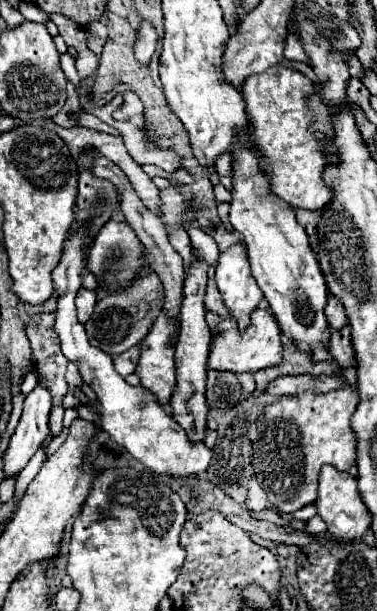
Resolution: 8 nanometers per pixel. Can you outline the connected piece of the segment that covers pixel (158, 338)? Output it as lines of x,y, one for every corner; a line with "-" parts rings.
161,309
159,315
155,317
155,321
153,321
149,333
139,343
141,357
139,357
135,375
141,379
141,387
145,387
149,393
153,393
161,407
171,401
171,395
175,393
175,385
177,385
177,379
175,379
175,357
173,357
173,345
171,345
171,339
173,339
175,331
177,331
177,319
169,317
167,311

